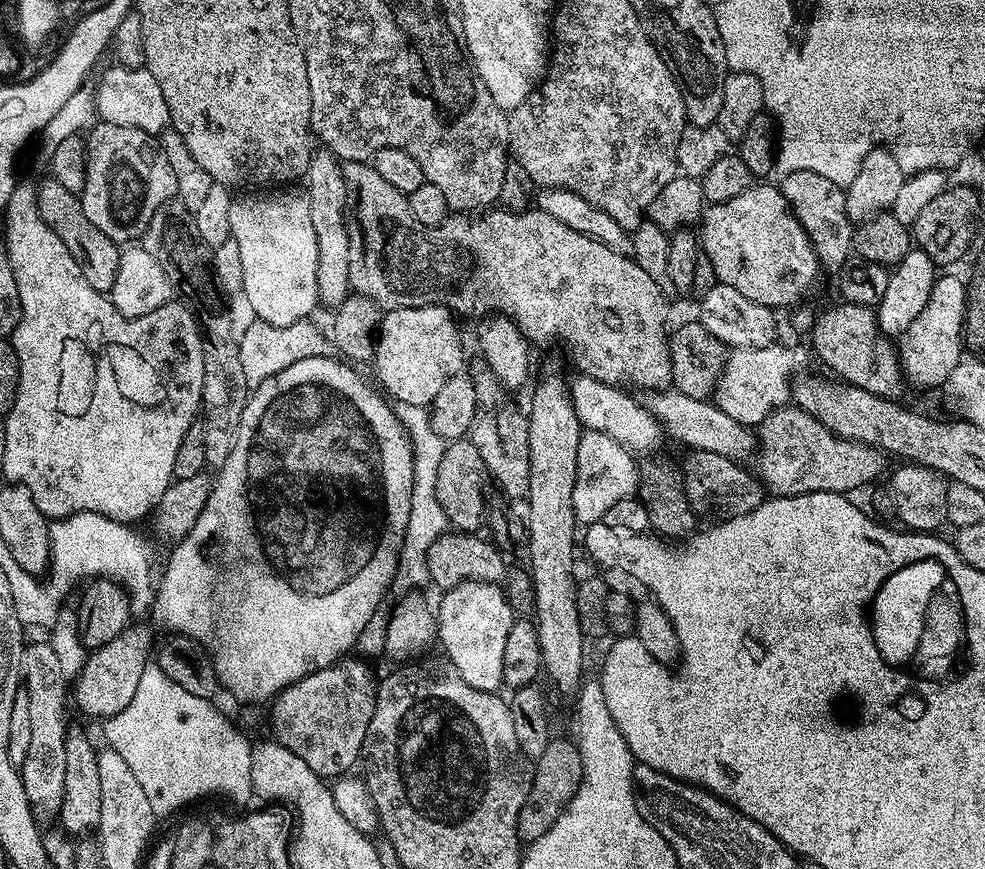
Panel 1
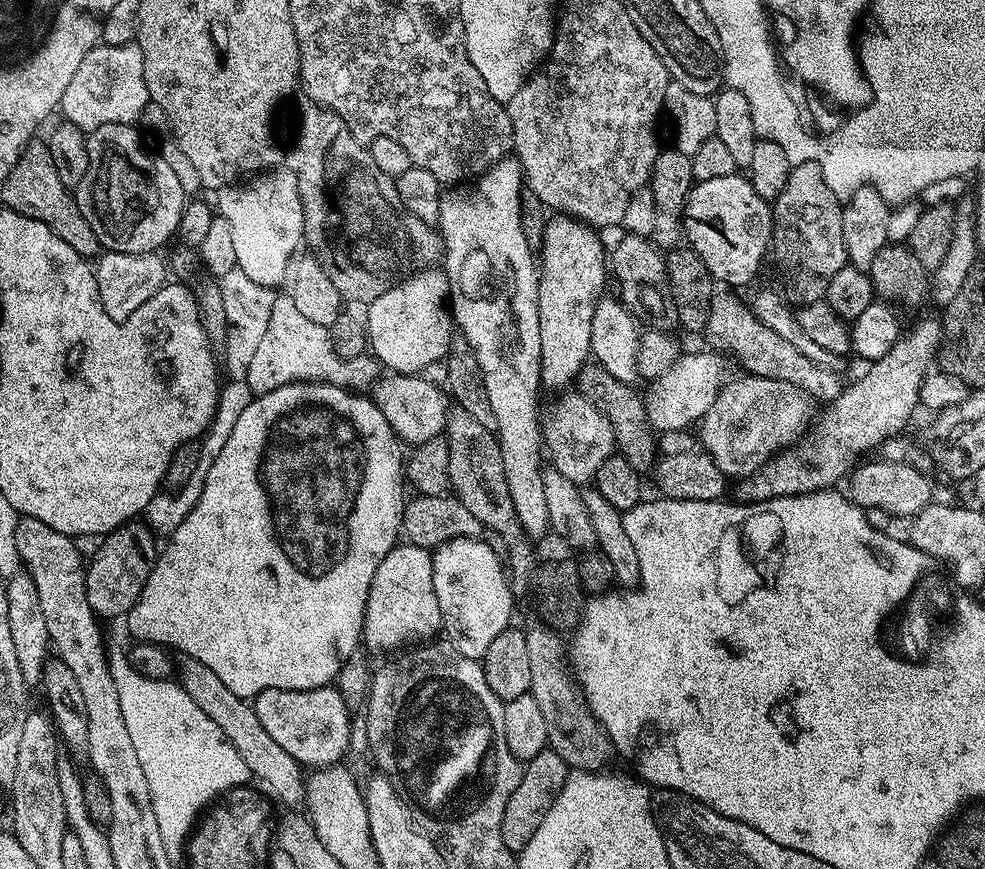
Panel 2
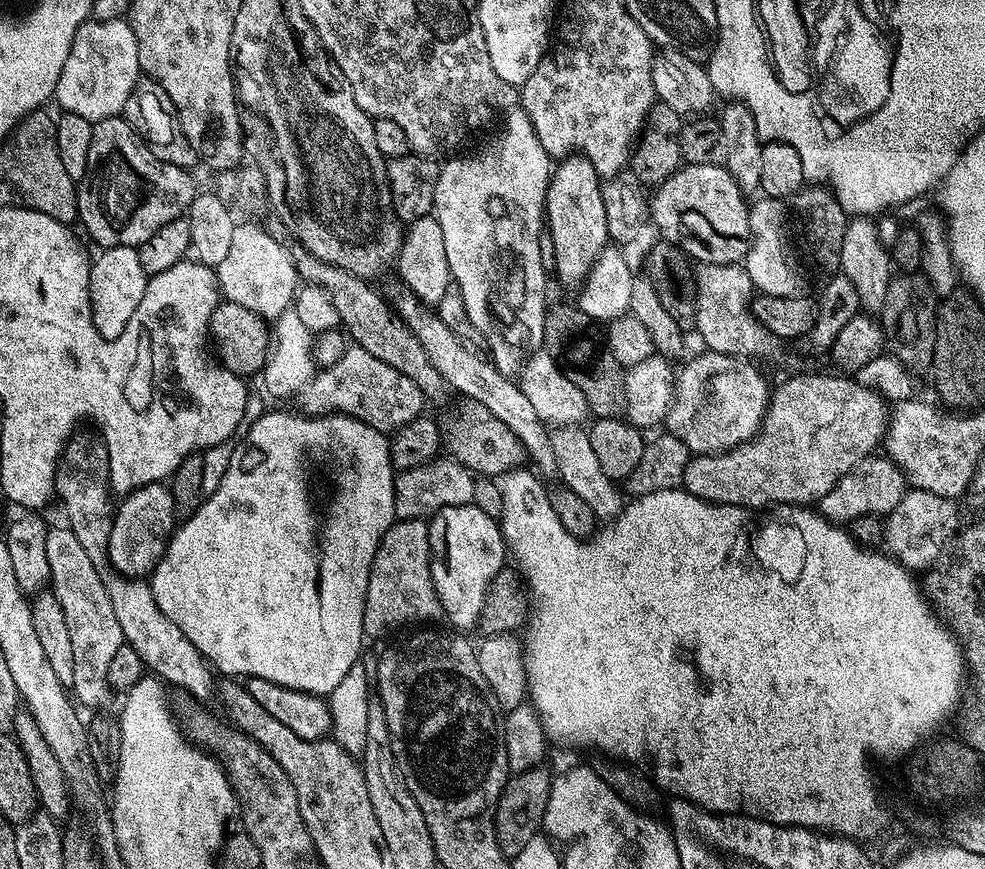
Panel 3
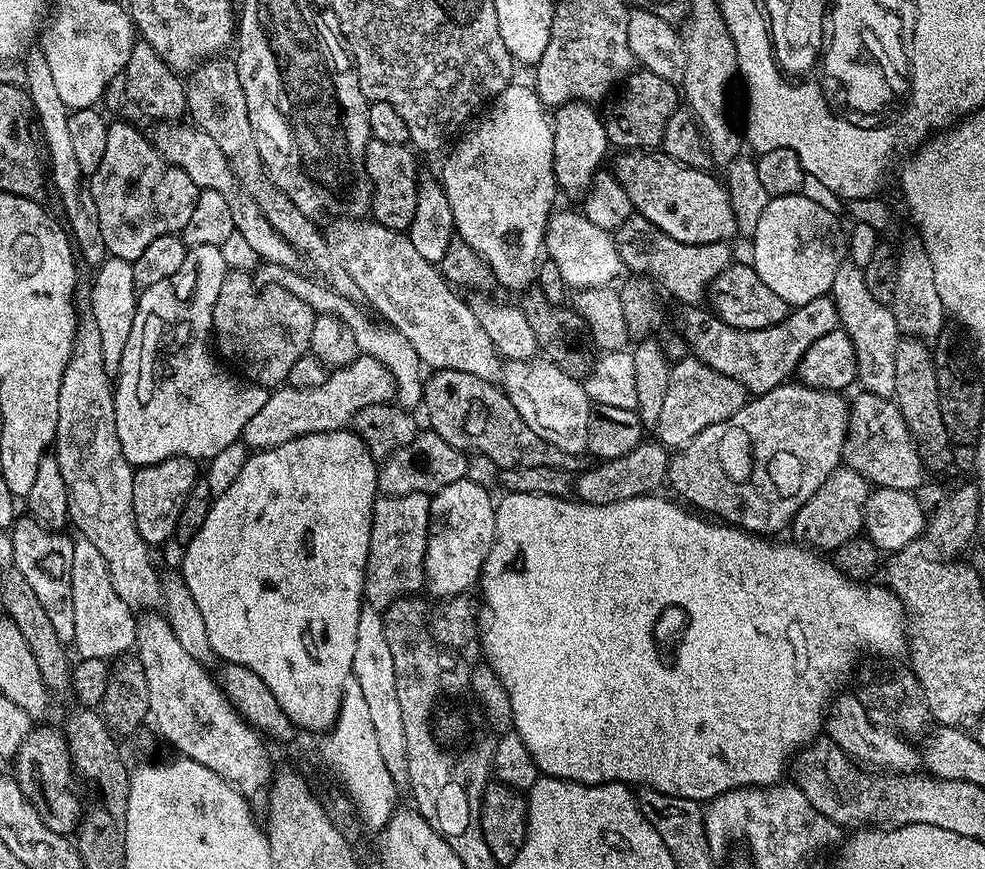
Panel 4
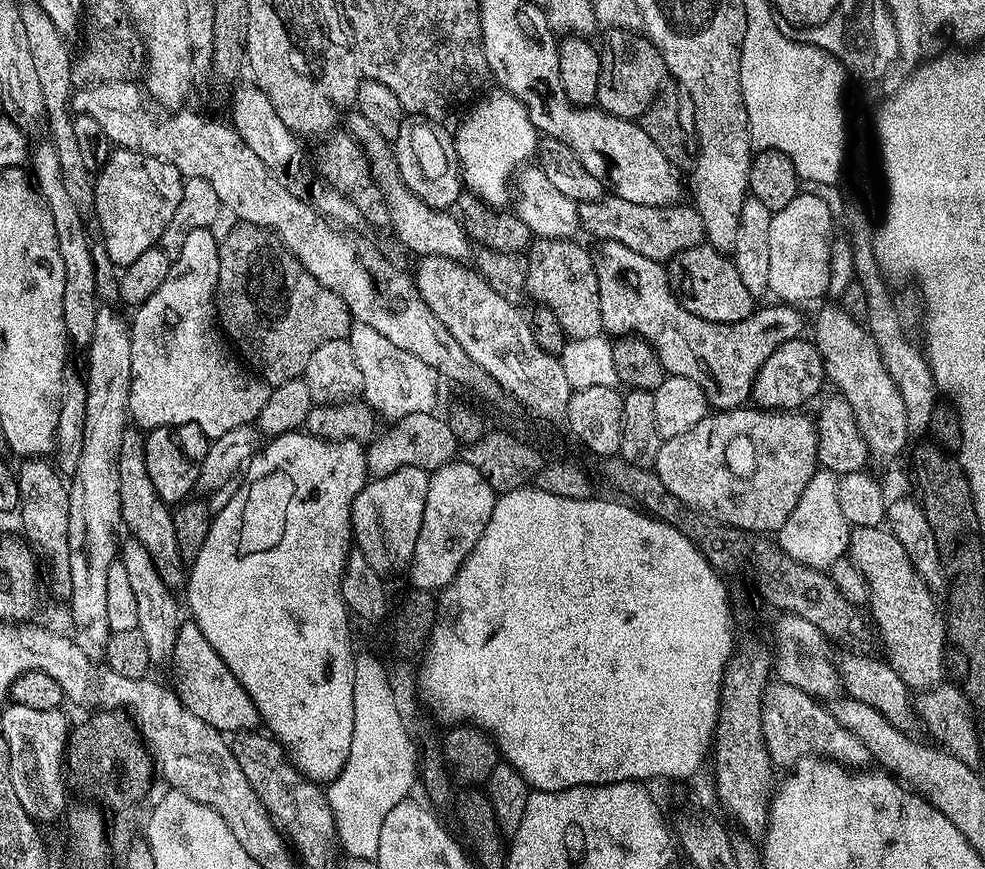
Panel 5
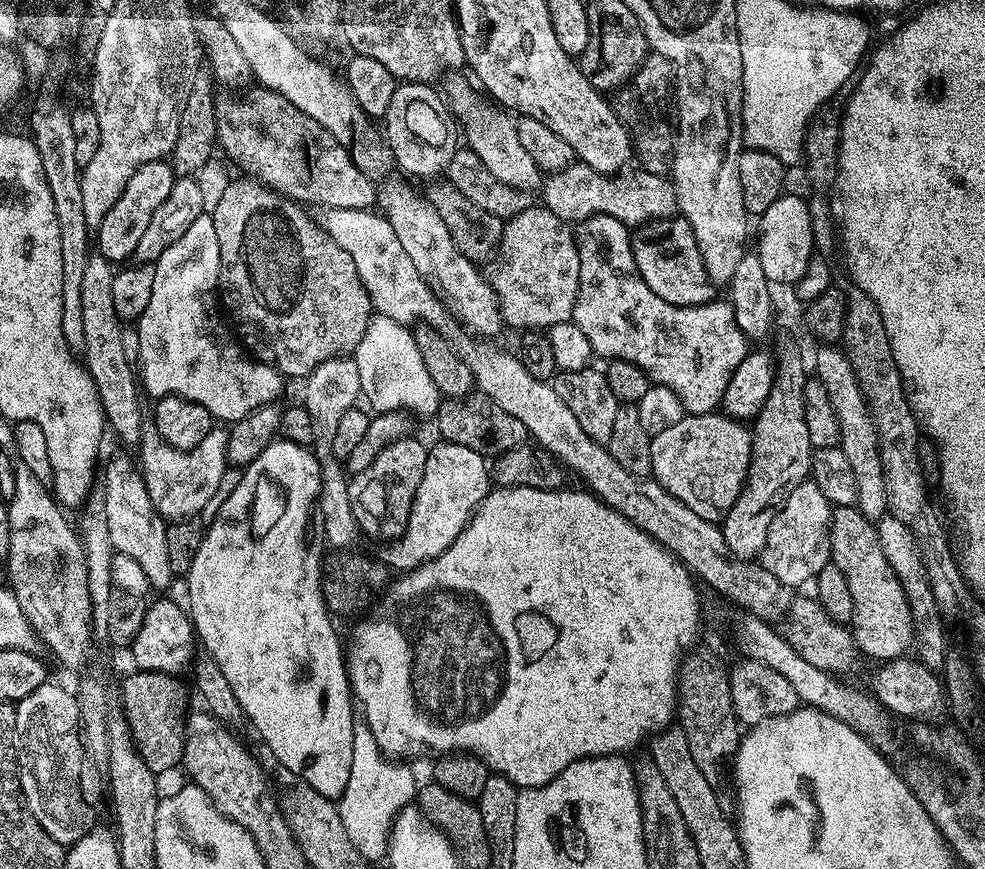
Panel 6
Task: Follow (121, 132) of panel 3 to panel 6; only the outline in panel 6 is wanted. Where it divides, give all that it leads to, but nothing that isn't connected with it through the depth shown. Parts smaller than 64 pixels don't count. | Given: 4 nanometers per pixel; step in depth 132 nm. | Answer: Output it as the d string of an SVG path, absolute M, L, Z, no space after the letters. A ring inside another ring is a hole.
M155 160L134 170L118 202L114 202L110 210L106 210L106 218L102 218L99 228L95 229L94 244L95 247L96 244L100 247L97 248L99 255L109 262L124 260L127 256L135 257L138 242L142 239L142 234L146 234L146 226L150 226L150 218L154 218L154 210L158 210L158 206L162 206L162 202L170 198L170 190L177 178L171 163L164 160Z

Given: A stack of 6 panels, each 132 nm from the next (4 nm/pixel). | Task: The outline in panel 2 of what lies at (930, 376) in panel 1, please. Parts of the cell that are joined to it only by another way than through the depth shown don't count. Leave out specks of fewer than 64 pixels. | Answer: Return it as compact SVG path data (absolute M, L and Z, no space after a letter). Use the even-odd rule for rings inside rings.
M933 318L933 320L920 320L912 329L905 331L901 335L900 339L896 341L896 345L890 350L890 354L882 354L882 358L871 361L867 365L868 373L865 376L860 376L857 378L853 384L845 383L841 387L840 393L836 395L833 400L827 401L824 413L817 415L814 420L814 425L811 427L811 430L807 433L806 438L801 439L799 443L795 446L778 452L775 456L772 457L770 463L763 470L756 473L754 476L750 476L739 481L740 484L736 488L735 499L737 501L743 502L745 504L763 504L766 500L773 500L776 496L801 496L807 492L822 492L825 490L832 490L837 487L836 484L840 479L843 481L845 477L849 475L849 472L855 467L856 459L859 458L863 452L868 451L870 448L872 450L877 449L884 441L889 440L891 436L899 436L905 431L904 427L908 424L908 419L912 416L912 411L915 408L918 408L920 404L920 384L924 381L924 377L928 375L930 369L933 367L934 361L937 359L938 353L940 351L940 322L939 319Z

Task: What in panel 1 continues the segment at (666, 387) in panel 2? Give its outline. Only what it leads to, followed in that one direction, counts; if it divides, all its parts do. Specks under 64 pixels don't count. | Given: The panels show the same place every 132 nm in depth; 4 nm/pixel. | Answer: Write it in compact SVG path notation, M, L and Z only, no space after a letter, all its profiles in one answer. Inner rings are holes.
M777 342L765 349L737 348L727 353L724 370L716 385L714 403L730 418L749 426L758 426L770 413L789 403L794 388L792 372L796 372L810 360L810 352L804 348L783 348Z

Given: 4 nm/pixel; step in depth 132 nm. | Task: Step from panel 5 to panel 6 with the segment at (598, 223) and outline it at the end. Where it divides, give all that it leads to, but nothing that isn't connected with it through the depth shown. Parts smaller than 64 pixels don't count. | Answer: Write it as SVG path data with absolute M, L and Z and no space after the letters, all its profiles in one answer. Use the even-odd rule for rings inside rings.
M573 162L561 172L551 173L543 181L543 207L548 208L565 222L579 222L591 216L606 214L610 218L618 218L618 222L629 226L643 226L651 224L653 220L675 217L678 205L676 187L672 185L671 179L668 176L650 174L643 170L635 171L611 176L596 172L585 164Z

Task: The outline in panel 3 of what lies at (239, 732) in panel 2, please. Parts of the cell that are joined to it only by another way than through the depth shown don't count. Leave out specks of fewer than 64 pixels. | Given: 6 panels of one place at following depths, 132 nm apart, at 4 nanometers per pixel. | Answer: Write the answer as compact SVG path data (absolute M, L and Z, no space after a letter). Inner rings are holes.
M112 574L104 581L106 594L110 598L110 606L114 606L114 618L118 618L118 626L122 626L124 642L138 652L145 669L153 677L159 678L165 685L174 684L189 692L196 700L213 699L213 669L204 655L197 650L194 642L158 610L158 602L154 602L151 583L140 578L125 578Z

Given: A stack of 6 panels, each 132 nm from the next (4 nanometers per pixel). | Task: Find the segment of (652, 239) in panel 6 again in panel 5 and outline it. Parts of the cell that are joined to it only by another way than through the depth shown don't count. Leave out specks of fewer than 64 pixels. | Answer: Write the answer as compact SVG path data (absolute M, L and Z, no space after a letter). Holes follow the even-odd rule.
M707 242L696 244L679 252L667 261L668 285L672 287L680 305L690 314L698 314L698 318L706 318L706 322L733 324L742 322L751 316L758 307L757 297L746 290L742 282L742 274L738 274L738 266L732 261L731 255L721 249L712 247Z

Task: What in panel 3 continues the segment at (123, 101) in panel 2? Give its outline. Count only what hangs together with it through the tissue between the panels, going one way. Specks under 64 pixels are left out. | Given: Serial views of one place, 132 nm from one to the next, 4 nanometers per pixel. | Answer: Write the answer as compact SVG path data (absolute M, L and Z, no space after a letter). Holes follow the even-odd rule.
M87 19L74 34L74 42L70 46L70 54L66 58L66 66L62 66L62 74L58 78L58 86L54 97L55 103L61 104L61 109L70 114L78 114L91 120L105 120L111 116L123 113L126 102L132 91L136 89L142 73L138 62L138 42L134 38L134 30L127 19L94 20Z

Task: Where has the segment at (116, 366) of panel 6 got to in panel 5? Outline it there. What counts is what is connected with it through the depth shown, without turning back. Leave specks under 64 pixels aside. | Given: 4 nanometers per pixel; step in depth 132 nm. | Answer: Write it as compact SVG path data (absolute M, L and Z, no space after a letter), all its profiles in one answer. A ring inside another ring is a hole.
M128 426L122 434L122 446L118 458L118 478L120 479L120 519L134 535L135 540L146 546L146 554L150 554L150 562L158 570L162 582L170 590L183 589L186 584L186 562L178 550L178 540L174 535L172 508L158 498L154 484L150 482L150 474L146 474L146 458L144 457L145 433L135 426Z

